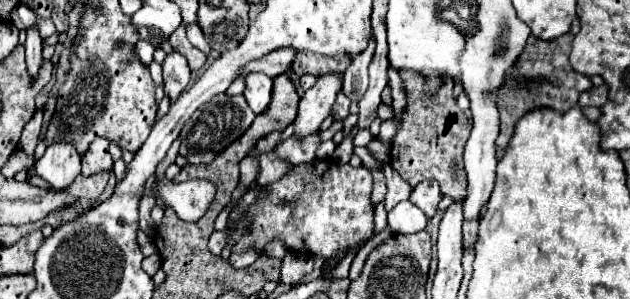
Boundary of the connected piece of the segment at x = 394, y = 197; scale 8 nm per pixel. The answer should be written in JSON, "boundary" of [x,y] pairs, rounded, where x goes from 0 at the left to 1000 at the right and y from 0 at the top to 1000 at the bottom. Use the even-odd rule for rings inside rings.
{"boundary":[[[610,555],[610,582],[613,582],[613,602],[616,602],[616,649],[613,649],[613,702],[619,709],[632,676],[638,669],[648,669],[651,642],[654,642],[654,622],[644,615],[632,575],[619,555]]]}

